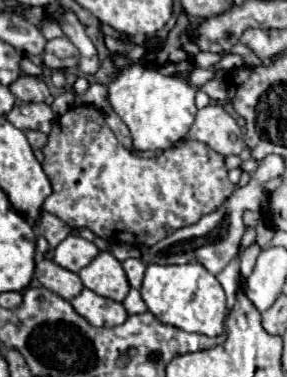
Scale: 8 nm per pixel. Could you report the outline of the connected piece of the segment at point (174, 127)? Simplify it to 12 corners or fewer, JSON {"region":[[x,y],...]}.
{"region":[[143,65],[109,85],[141,151],[193,125],[195,87]]}

